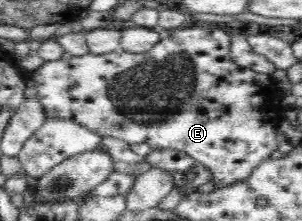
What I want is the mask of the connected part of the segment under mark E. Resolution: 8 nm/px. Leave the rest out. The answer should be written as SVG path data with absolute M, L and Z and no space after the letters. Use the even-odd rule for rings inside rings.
M192 26L192 28L180 28L180 30L174 30L172 36L164 38L160 44L156 44L152 50L144 52L144 54L132 54L130 52L110 52L108 54L95 55L92 53L84 54L84 56L71 56L70 59L58 58L56 60L48 60L42 64L38 69L34 70L29 77L34 80L34 87L37 90L37 100L44 108L47 119L68 119L75 121L76 123L92 130L100 137L112 137L123 140L130 144L148 144L150 148L157 148L165 150L180 151L180 153L188 154L188 157L195 159L198 164L204 165L212 174L214 185L218 189L222 189L232 185L239 181L246 181L252 174L254 168L260 165L263 161L270 159L273 154L277 152L280 145L279 134L277 133L277 125L279 122L279 116L271 110L271 105L268 102L272 102L268 96L275 96L274 90L268 90L268 88L274 88L271 75L258 73L251 68L240 68L238 64L234 64L228 56L228 50L230 50L230 34L226 34L224 30L220 28L212 28L212 30L206 30L206 28L200 28L200 26Z

